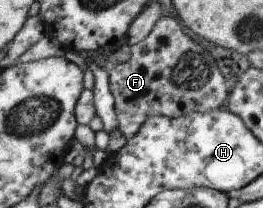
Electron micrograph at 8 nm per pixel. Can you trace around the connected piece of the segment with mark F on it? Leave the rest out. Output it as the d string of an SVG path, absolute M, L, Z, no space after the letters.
M160 17L143 40L130 46L128 60L112 65L107 73L116 126L126 139L152 115L174 118L189 112L220 109L230 91L210 54L198 42L191 41L176 20L168 17Z

